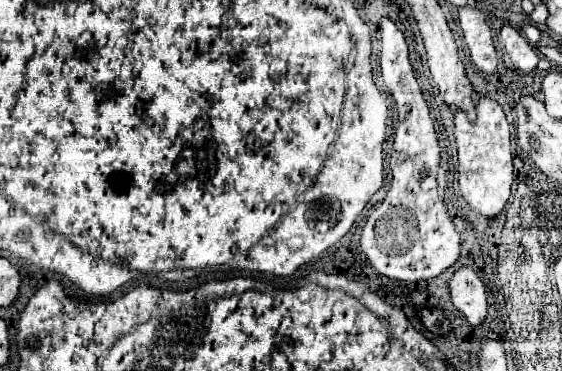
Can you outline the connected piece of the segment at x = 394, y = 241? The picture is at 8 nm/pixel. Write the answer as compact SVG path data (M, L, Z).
M386 19L380 27L380 73L398 109L398 129L390 155L394 177L384 203L368 217L360 243L378 273L396 281L416 283L438 277L460 259L460 233L452 223L444 199L438 195L436 175L440 165L440 147L430 121L428 105L422 97L418 81L414 79L414 69L408 59L408 45L392 21Z

